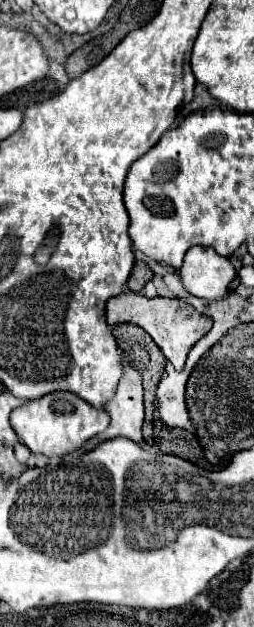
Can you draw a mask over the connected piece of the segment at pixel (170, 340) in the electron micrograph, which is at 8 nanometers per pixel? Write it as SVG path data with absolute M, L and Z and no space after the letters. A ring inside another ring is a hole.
M123 291L117 297L111 297L107 301L107 323L119 325L119 323L133 323L141 329L145 329L153 341L157 343L157 347L163 351L163 355L167 357L167 361L177 369L183 371L185 367L185 359L187 353L191 351L191 347L211 329L213 321L207 315L201 315L199 311L195 311L189 303L185 303L183 299L167 299L167 297L155 297L149 299L141 293L135 291Z

